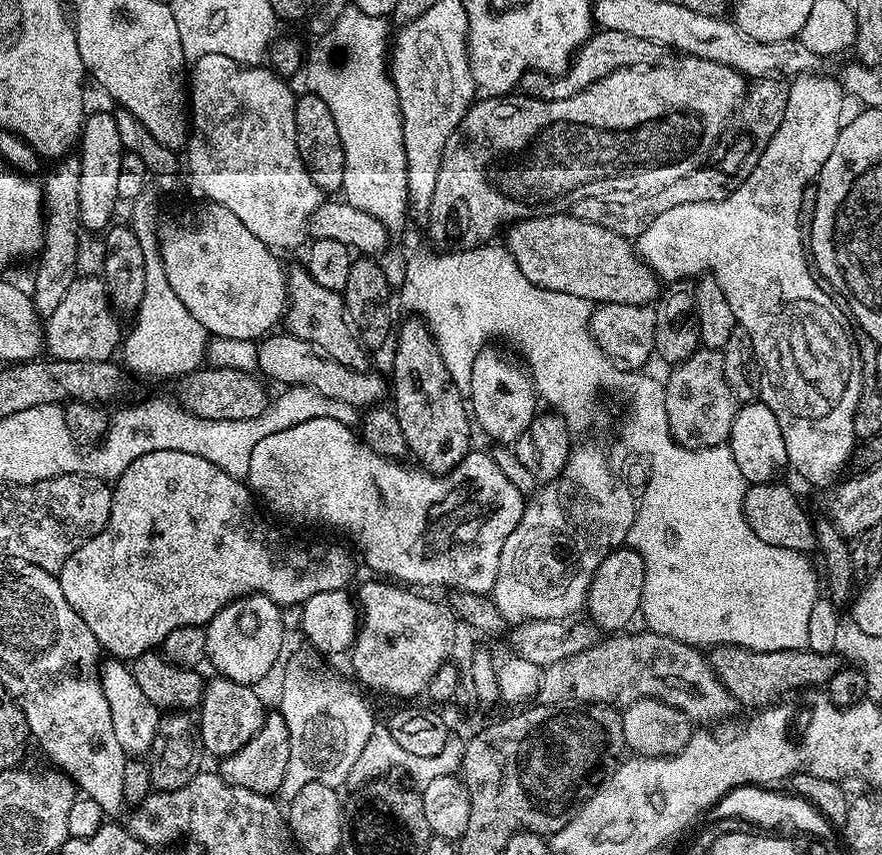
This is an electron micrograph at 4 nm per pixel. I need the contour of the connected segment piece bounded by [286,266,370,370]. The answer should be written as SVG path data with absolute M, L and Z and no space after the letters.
M300 266L300 268L292 269L289 267L286 273L288 282L287 331L291 335L310 342L325 356L334 358L334 362L342 362L342 366L367 369L370 352L356 335L348 319L343 295L334 290L326 290L326 286L318 286L318 282L310 278L307 267Z

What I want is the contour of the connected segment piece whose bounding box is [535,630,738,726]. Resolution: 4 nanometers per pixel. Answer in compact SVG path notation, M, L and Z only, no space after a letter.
M651 630L632 631L605 635L594 646L547 665L540 673L535 699L553 706L565 702L627 706L642 698L654 698L684 712L693 722L701 720L704 726L711 720L724 720L737 710L735 697L714 674L699 647Z

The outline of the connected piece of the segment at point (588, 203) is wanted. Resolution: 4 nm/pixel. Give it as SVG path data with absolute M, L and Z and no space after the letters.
M705 166L690 170L678 182L670 182L670 186L662 186L658 194L650 194L646 198L638 198L623 204L613 200L599 200L598 198L582 198L574 202L570 209L570 214L582 222L594 222L598 226L606 226L606 230L614 230L614 234L635 238L641 236L658 218L658 214L666 214L666 210L674 210L674 206L686 206L690 202L722 202L722 198L730 198L730 194L735 190L737 177L726 174L717 166Z

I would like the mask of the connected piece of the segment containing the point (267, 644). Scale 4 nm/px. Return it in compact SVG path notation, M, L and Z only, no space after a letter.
M244 596L227 604L206 625L207 663L212 663L223 679L249 686L259 685L259 680L275 666L284 644L284 620L280 612L281 605L265 596Z

